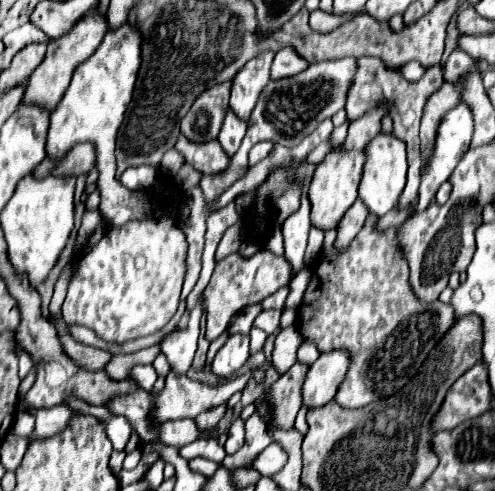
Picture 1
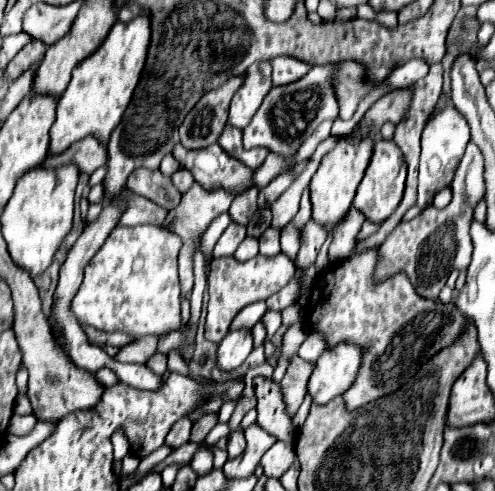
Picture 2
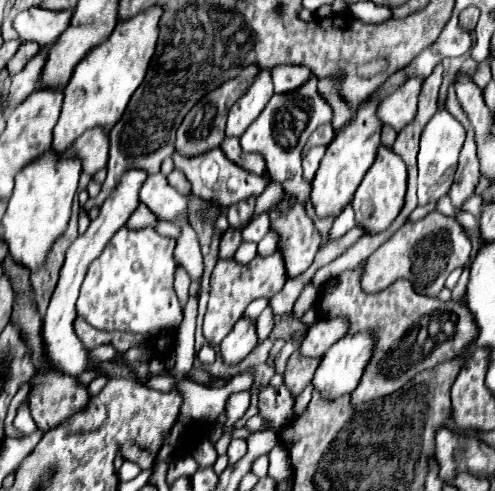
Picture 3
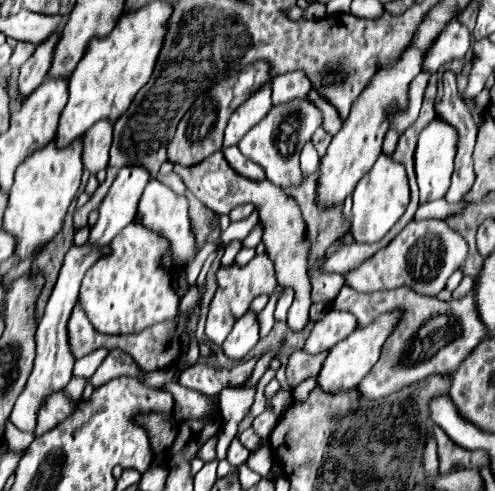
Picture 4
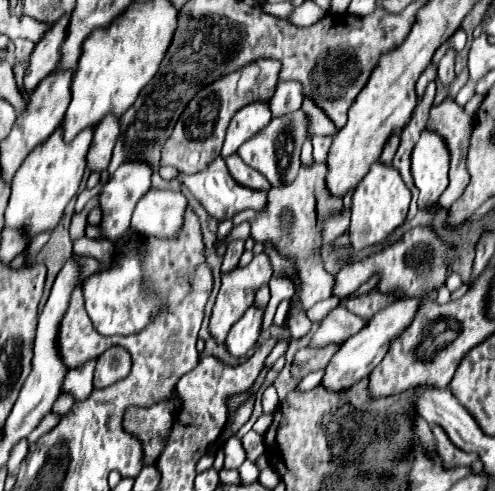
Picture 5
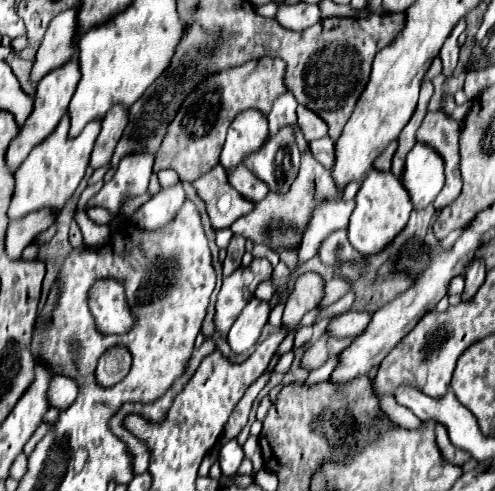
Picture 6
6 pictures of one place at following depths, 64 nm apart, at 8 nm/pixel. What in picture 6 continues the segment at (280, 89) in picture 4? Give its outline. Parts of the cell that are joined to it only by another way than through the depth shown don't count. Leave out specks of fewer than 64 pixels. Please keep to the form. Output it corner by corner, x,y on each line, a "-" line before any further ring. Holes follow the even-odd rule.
290,90
280,94
274,100
272,112
268,114
270,132
278,132
278,128
282,128
284,124
296,124
296,108
298,108
298,100

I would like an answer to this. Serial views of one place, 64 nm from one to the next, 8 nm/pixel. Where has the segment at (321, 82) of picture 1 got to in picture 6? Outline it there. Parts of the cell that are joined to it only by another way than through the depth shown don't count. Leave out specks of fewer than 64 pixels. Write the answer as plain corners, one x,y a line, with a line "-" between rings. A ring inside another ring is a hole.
284,126
252,154
244,164
264,180
270,190
286,192
294,182
300,166
300,150
296,146
296,126

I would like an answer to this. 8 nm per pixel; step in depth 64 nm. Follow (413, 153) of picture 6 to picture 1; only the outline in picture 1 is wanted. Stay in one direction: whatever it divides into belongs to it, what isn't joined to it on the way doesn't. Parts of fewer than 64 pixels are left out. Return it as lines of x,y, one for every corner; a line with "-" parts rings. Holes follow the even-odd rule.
460,102
456,108
452,108
448,112
448,116
444,116
442,124
440,124
440,132
436,138
436,148
432,154
432,160
428,164
428,168
422,174
422,184
420,184
420,196
418,196
418,206
416,210
424,210
428,208
428,204
434,200
436,190
442,182
448,180
448,176
452,174
452,170
456,168
456,164
462,160
462,156
468,152
470,146
470,138
474,132
474,118
472,118
472,108
464,102

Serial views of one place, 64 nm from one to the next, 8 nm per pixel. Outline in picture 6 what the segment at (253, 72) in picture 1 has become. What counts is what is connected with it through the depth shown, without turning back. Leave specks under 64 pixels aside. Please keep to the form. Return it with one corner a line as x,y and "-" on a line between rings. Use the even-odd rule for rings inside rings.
260,110
240,112
228,128
220,164
228,170
242,162
248,152
254,152
268,138
268,118

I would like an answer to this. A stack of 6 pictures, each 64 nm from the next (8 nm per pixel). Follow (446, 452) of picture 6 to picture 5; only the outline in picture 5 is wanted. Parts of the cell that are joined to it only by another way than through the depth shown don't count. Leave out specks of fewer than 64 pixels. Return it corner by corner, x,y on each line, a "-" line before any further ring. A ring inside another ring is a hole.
434,426
432,432
436,436
436,450
438,450
438,456
440,456
444,468
450,470
450,468
458,468
458,466
472,466
472,462
478,460
476,454
468,454
468,452
462,452
460,448
456,448
440,426

